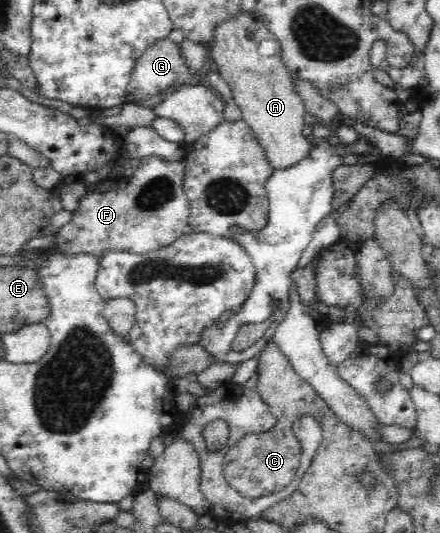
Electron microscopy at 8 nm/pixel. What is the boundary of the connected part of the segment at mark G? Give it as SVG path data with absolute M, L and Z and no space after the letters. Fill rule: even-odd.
M169 37L158 40L155 44L142 52L142 55L135 61L132 77L127 85L126 96L131 102L142 104L147 98L160 95L171 87L179 88L183 85L197 85L205 83L205 77L201 72L191 74L186 60L183 58L179 43L175 43Z

